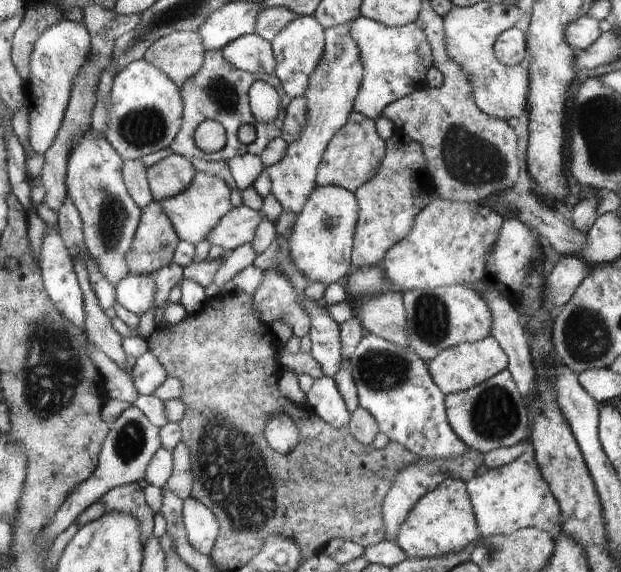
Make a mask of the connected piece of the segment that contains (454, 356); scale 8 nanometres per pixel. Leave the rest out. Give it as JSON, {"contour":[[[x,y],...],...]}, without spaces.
{"contour":[[[494,335],[476,342],[460,343],[427,362],[434,382],[446,395],[470,390],[509,368],[509,356]]]}

